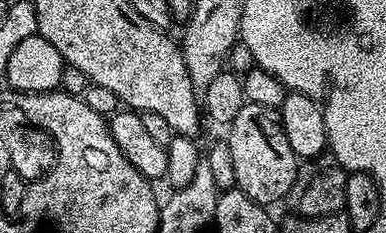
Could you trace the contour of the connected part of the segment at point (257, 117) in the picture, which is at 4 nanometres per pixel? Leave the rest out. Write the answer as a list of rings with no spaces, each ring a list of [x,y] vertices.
[[[246,101],[243,108],[239,108],[239,116],[227,127],[227,141],[231,148],[231,161],[235,163],[236,189],[241,190],[251,200],[262,204],[288,199],[289,190],[297,175],[299,160],[295,152],[291,152],[291,144],[287,144],[287,132],[283,132],[280,117],[270,107],[260,106]]]

